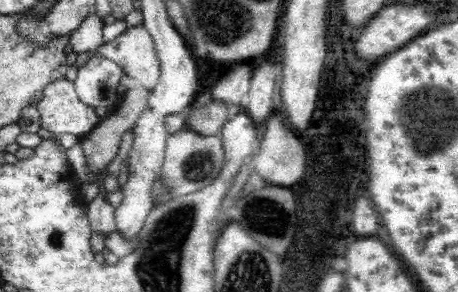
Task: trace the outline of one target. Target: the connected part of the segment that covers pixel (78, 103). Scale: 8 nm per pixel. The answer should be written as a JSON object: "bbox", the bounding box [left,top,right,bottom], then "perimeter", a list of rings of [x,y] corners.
{"bbox":[36,77,100,138],"perimeter":[[[66,77],[50,81],[42,89],[42,98],[36,107],[40,127],[57,137],[62,133],[73,133],[81,138],[100,122],[96,109],[80,100],[74,82]]]}

